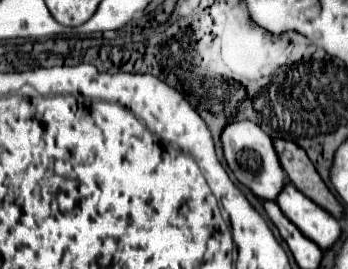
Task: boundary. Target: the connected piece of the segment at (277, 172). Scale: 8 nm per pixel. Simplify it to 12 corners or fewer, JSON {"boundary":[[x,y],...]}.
{"boundary":[[250,121],[222,129],[224,159],[260,199],[286,177],[272,139]]}

